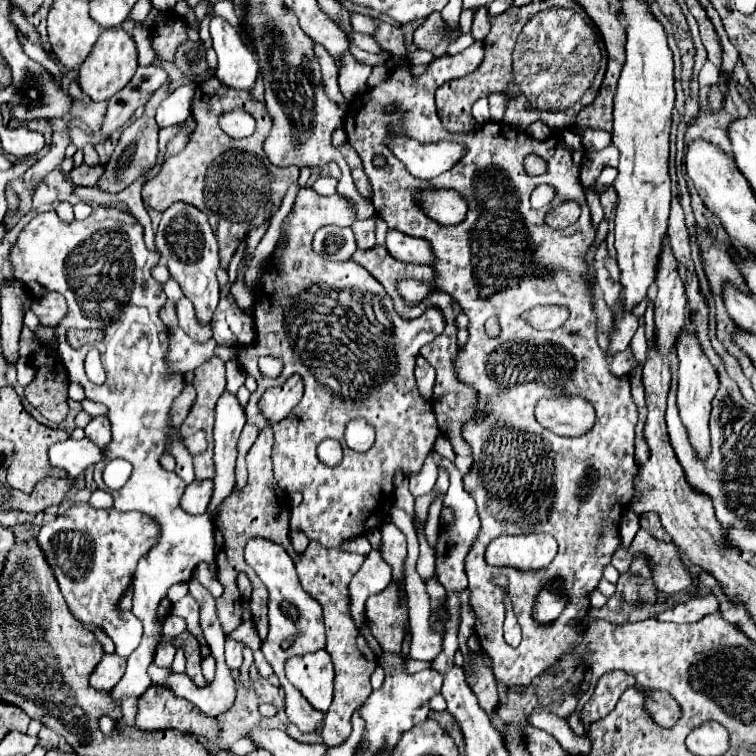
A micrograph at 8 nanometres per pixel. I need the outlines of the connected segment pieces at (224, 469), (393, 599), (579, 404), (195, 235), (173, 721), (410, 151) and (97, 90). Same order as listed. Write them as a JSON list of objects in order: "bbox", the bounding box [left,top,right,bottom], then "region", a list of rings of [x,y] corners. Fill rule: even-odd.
[{"bbox":[208,390,246,516],"region":[[[228,390],[220,396],[216,404],[216,422],[213,428],[213,460],[216,474],[213,478],[214,493],[208,514],[214,516],[218,504],[229,496],[235,488],[236,442],[240,436],[238,428],[244,428],[246,414],[242,404]]]},{"bbox":[366,582,408,652],"region":[[[390,582],[380,594],[366,600],[366,618],[384,652],[400,652],[408,624],[408,594]]]},{"bbox":[536,398,595,436],"region":[[[584,398],[540,399],[536,419],[560,436],[581,436],[595,423],[595,410]]]},{"bbox":[156,202,220,322],"region":[[[174,202],[160,220],[160,226],[156,230],[156,246],[172,274],[172,278],[182,286],[182,292],[188,300],[192,300],[196,308],[196,316],[200,322],[210,322],[218,298],[218,278],[216,272],[220,268],[220,256],[218,256],[218,240],[216,234],[208,222],[208,216],[186,202]]]},{"bbox":[136,684,220,742],"region":[[[152,684],[144,696],[140,696],[138,700],[138,714],[136,714],[136,728],[144,730],[144,732],[152,732],[152,730],[178,730],[178,732],[186,732],[186,734],[194,734],[198,738],[206,738],[208,742],[216,742],[220,736],[220,722],[214,716],[206,716],[204,712],[200,712],[200,708],[196,708],[192,702],[176,696],[172,690],[164,688],[164,686],[156,686]]]},{"bbox":[388,136,464,180],"region":[[[406,136],[388,138],[388,146],[404,162],[404,166],[410,170],[410,174],[416,178],[422,178],[422,180],[436,178],[442,172],[450,170],[464,154],[464,148],[454,142],[420,144]],[[450,158],[452,158],[452,166],[450,166]]]},{"bbox":[78,26,138,102],"region":[[[120,26],[108,28],[108,30],[102,30],[92,52],[82,62],[82,66],[78,70],[78,82],[80,82],[80,88],[92,100],[100,102],[100,100],[108,100],[112,94],[122,90],[136,74],[136,68],[138,68],[138,52],[136,52],[136,44],[134,44],[132,36]]]}]

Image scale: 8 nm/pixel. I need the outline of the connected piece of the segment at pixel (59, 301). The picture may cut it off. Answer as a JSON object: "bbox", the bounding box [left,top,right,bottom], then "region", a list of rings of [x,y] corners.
{"bbox":[30,292,68,326],"region":[[[48,292],[46,296],[32,300],[30,308],[40,318],[40,322],[46,326],[58,326],[60,320],[68,314],[66,298],[58,292]]]}

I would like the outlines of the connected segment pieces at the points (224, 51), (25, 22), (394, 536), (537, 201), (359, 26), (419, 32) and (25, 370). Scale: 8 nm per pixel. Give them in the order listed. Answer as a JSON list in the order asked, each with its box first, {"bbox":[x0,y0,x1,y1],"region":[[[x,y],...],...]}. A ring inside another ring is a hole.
[{"bbox":[210,18,258,92],"region":[[[214,18],[210,24],[212,48],[218,54],[216,78],[236,90],[252,92],[258,76],[258,62],[254,54],[244,46],[236,30],[222,18]]]},{"bbox":[10,5,41,45],"region":[[[12,5],[11,9],[10,20],[12,20],[12,23],[18,28],[21,34],[33,43],[41,45],[41,40],[37,29],[30,19],[26,17],[24,12],[19,7]]]},{"bbox":[382,524,406,582],"region":[[[384,524],[382,530],[382,556],[392,566],[392,576],[404,582],[404,558],[406,558],[406,536],[392,524]]]},{"bbox":[532,184,556,208],"region":[[[542,184],[542,186],[538,186],[538,188],[532,192],[532,208],[548,206],[554,198],[556,198],[556,188],[552,188],[552,186],[548,186],[548,184]]]},{"bbox":[350,14,374,34],"region":[[[354,14],[354,16],[350,18],[350,22],[352,22],[352,28],[358,30],[358,32],[366,32],[366,34],[372,34],[372,32],[374,32],[374,22],[372,22],[372,18],[368,18],[368,16]]]},{"bbox":[414,12,462,58],"region":[[[432,12],[422,26],[416,28],[414,32],[414,44],[422,50],[428,50],[432,52],[436,58],[444,56],[448,46],[462,34],[460,28],[458,30],[452,30],[450,36],[446,36],[446,30],[442,30],[444,22],[442,22],[442,16],[440,12]]]},{"bbox":[16,358,34,386],"region":[[[20,358],[16,366],[18,366],[18,384],[20,386],[28,386],[30,380],[34,378],[34,370],[32,370],[28,358]]]}]

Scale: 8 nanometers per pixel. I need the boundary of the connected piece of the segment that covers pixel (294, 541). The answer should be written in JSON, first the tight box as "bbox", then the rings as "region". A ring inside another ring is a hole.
{"bbox":[290,530,308,552],"region":[[[294,530],[294,532],[290,532],[291,544],[296,552],[304,552],[306,550],[306,546],[308,546],[308,538],[300,532],[300,530]]]}

